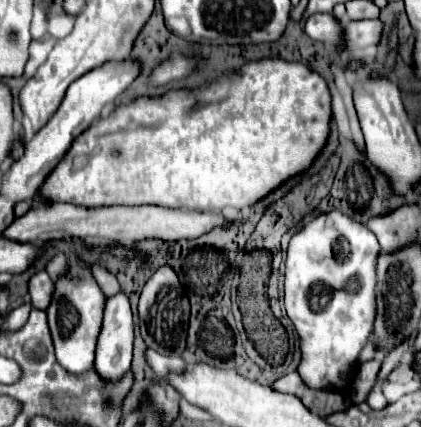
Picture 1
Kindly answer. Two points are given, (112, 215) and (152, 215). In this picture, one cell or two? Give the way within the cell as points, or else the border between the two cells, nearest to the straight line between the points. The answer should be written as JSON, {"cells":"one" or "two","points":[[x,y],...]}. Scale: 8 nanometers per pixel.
{"cells":"one","points":[[134,217]]}

